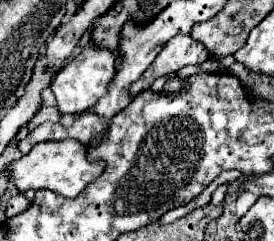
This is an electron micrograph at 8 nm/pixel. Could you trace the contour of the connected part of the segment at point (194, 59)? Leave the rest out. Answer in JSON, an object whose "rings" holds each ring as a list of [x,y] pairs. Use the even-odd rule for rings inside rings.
{"rings":[[[178,35],[178,37],[170,39],[170,43],[158,53],[158,59],[154,59],[154,63],[144,71],[142,79],[138,79],[130,87],[130,95],[136,97],[138,93],[150,89],[154,79],[174,73],[186,65],[200,65],[208,57],[210,55],[202,43],[194,41],[190,35]]]}

